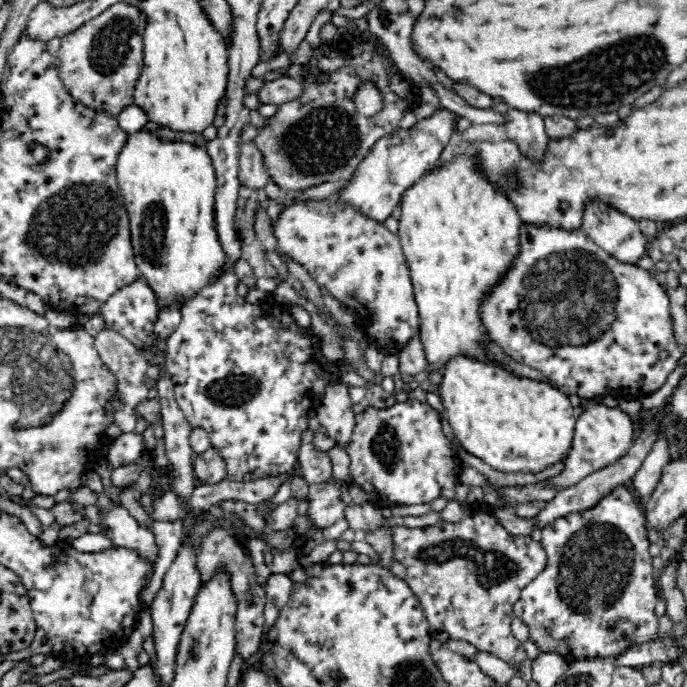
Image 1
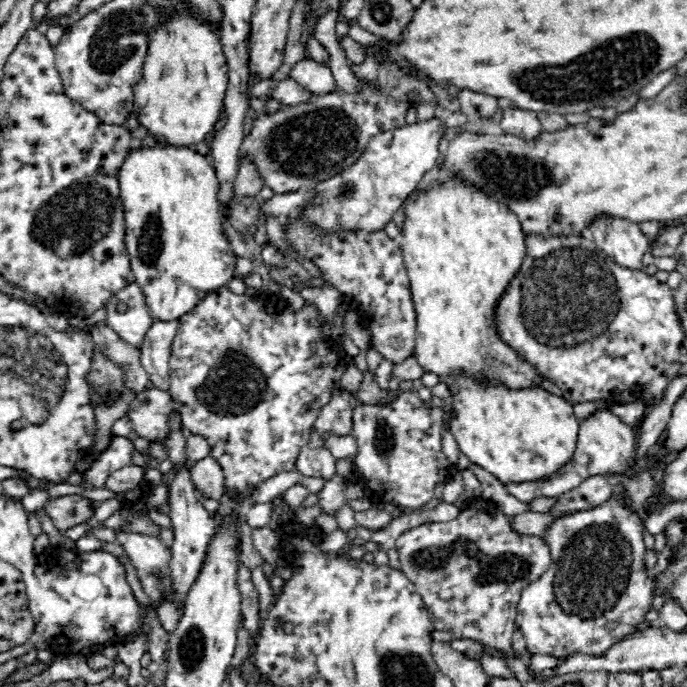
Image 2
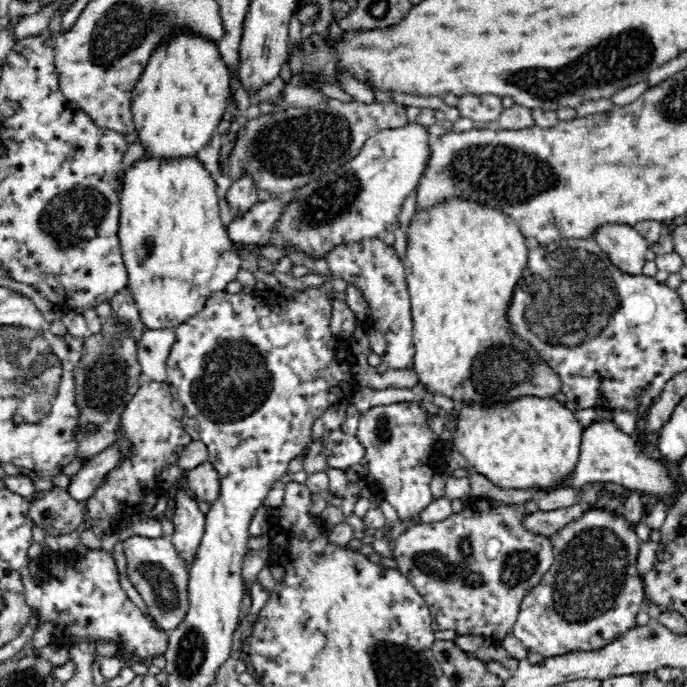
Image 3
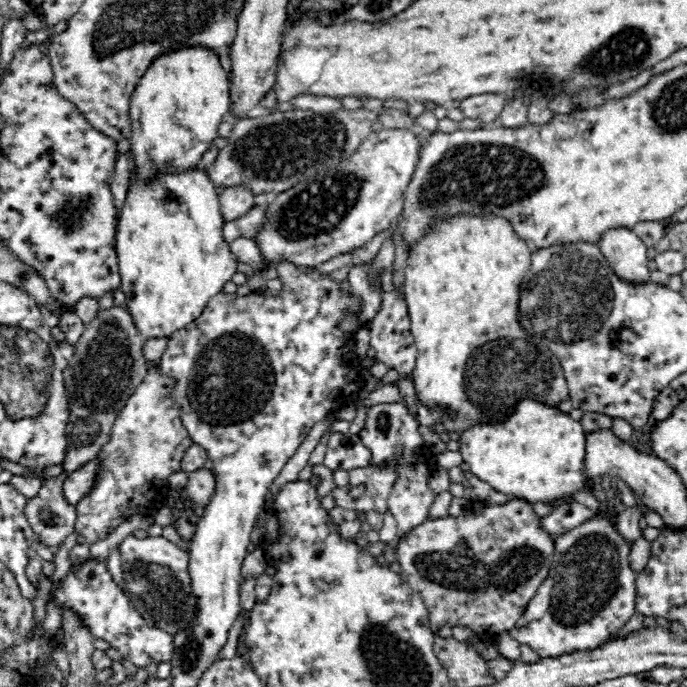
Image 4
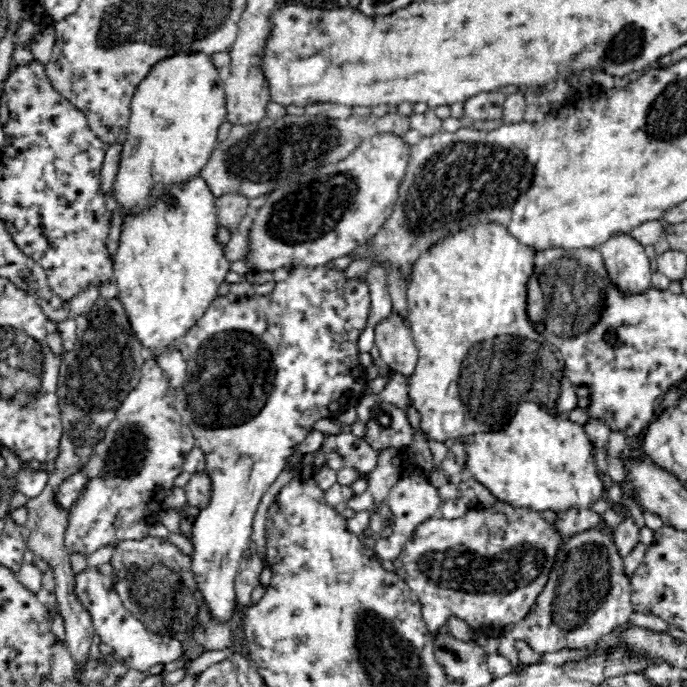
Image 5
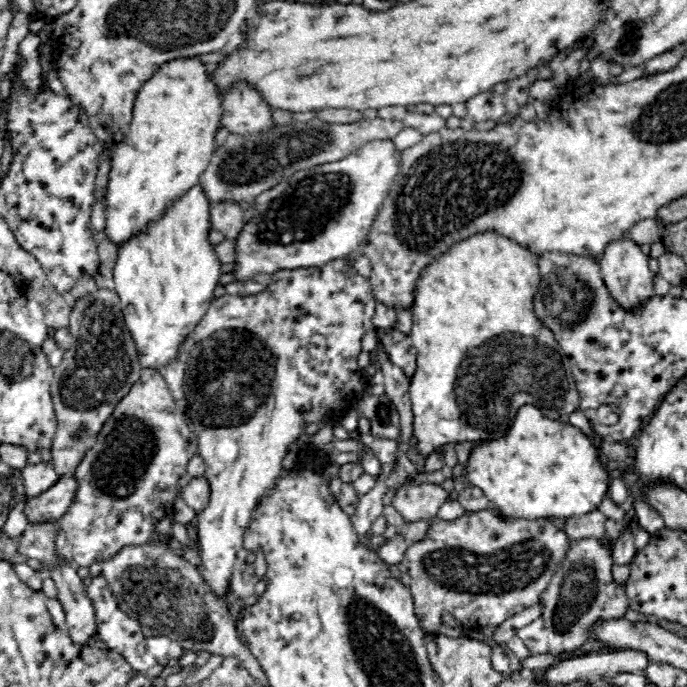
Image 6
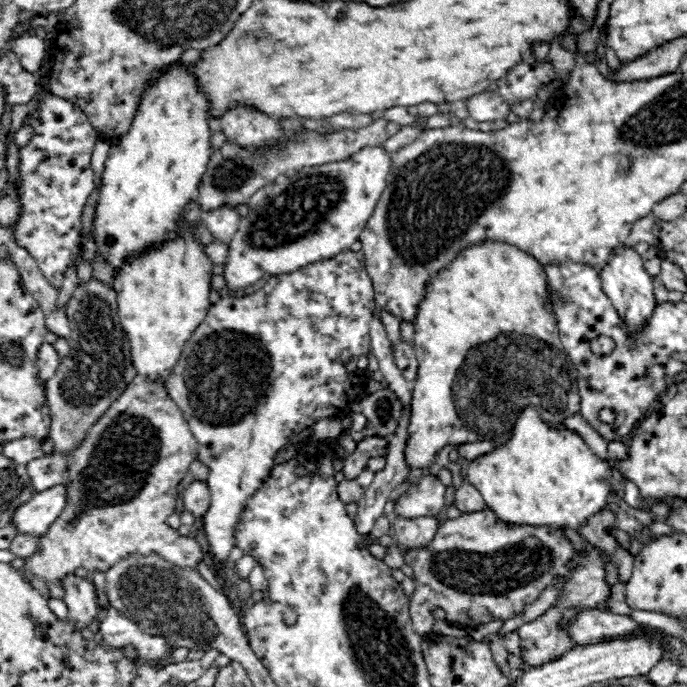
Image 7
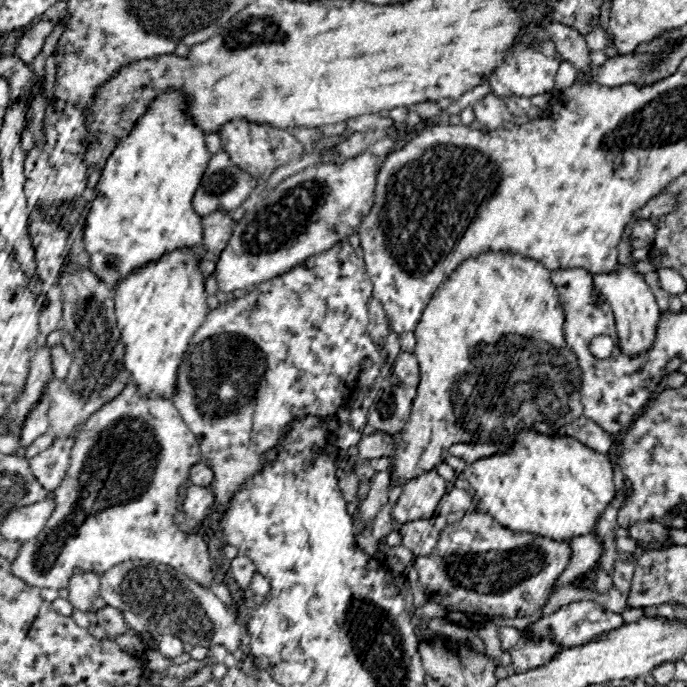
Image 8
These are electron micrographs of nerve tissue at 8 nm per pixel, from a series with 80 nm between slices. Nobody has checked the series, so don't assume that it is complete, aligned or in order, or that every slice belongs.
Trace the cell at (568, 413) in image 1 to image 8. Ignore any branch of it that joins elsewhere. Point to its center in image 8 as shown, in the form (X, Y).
(554, 487)

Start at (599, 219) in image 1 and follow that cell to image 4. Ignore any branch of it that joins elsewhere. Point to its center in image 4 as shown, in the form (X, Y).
(626, 253)

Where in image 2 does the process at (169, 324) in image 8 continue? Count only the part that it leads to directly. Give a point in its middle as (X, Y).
(173, 234)

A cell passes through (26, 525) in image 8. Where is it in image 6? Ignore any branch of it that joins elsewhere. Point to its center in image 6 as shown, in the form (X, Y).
(49, 508)

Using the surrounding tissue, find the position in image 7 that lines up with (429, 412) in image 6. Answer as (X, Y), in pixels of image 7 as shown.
(429, 412)

